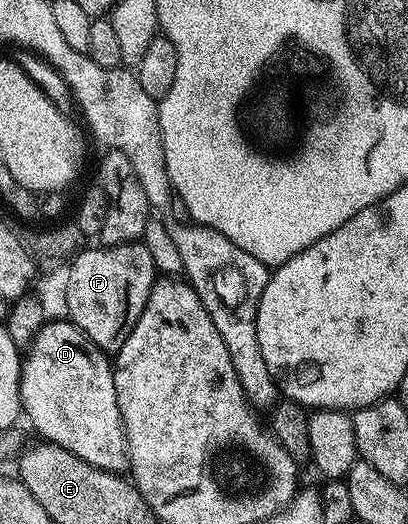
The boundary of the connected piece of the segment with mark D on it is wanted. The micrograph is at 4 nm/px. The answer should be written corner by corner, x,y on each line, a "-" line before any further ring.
70,319
62,320
48,320
26,346
19,371
22,412
44,442
73,451
93,467
122,474
129,465
127,436
117,407
112,362

